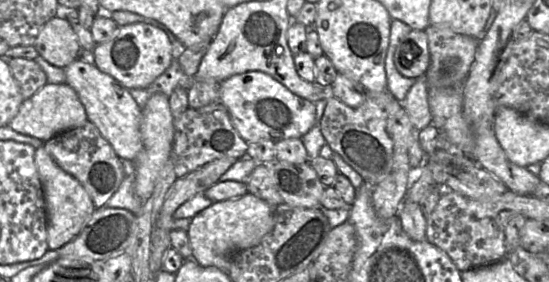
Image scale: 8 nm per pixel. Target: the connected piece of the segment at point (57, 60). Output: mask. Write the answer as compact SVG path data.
M55 16L42 27L34 43L39 55L54 66L64 68L78 59L81 48L78 36L74 32L70 21L66 17Z

